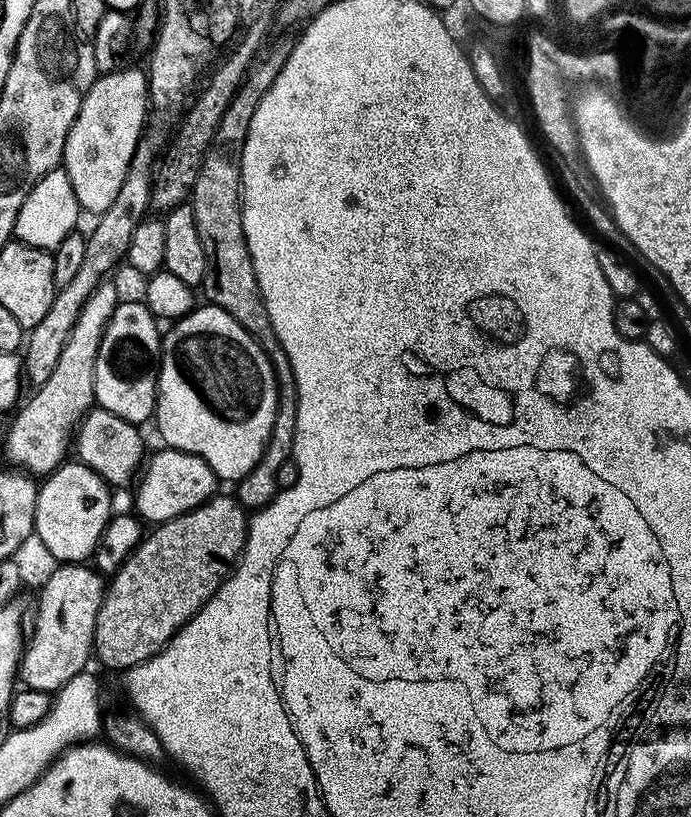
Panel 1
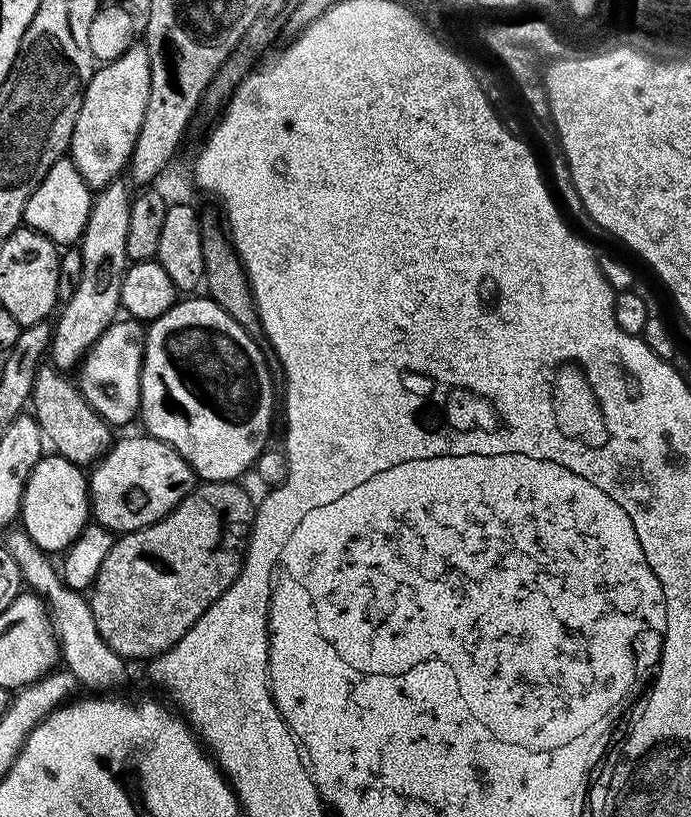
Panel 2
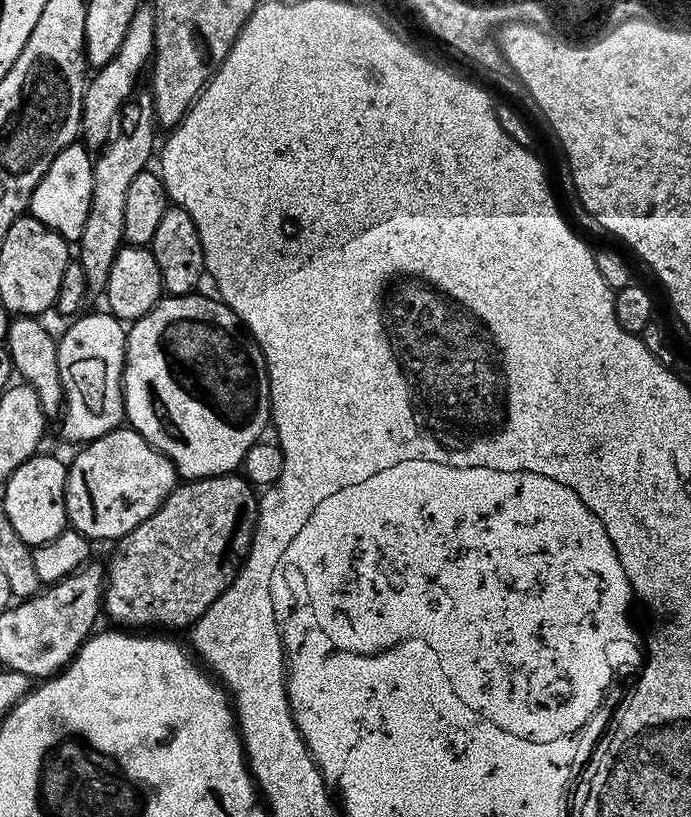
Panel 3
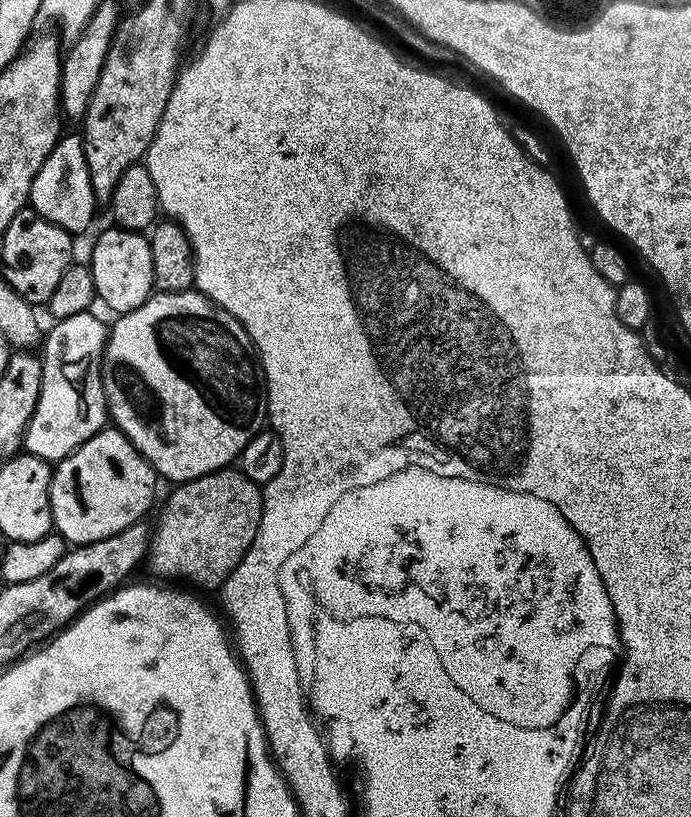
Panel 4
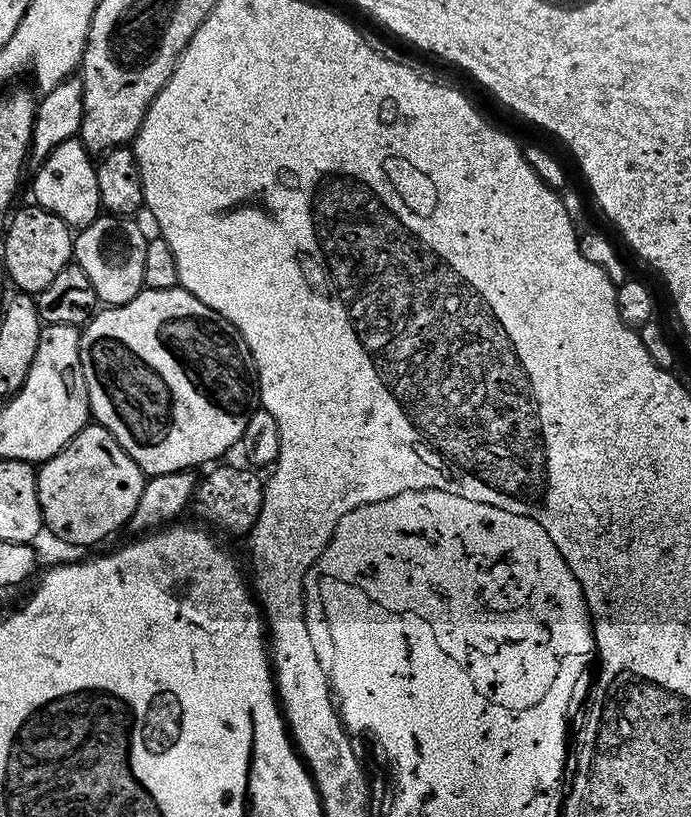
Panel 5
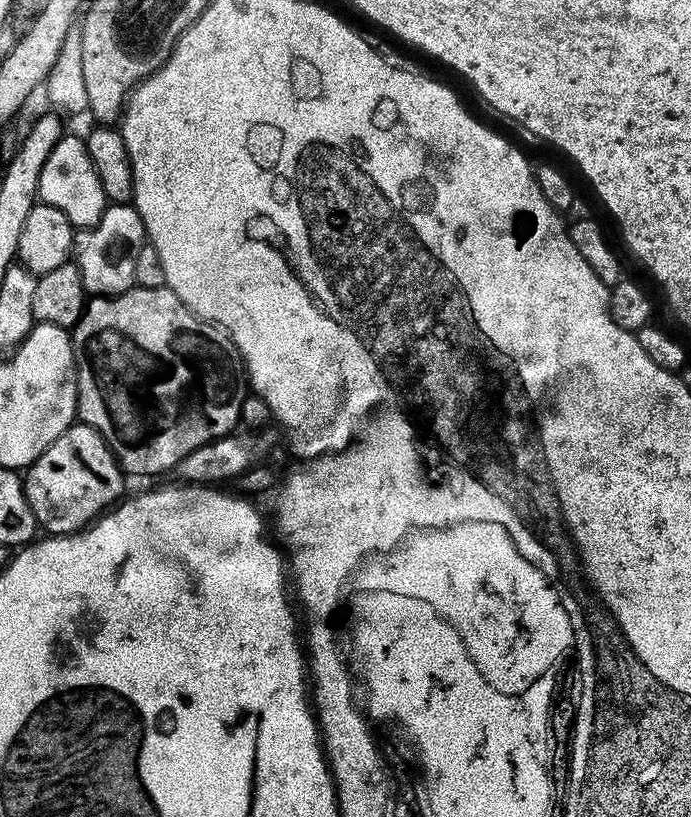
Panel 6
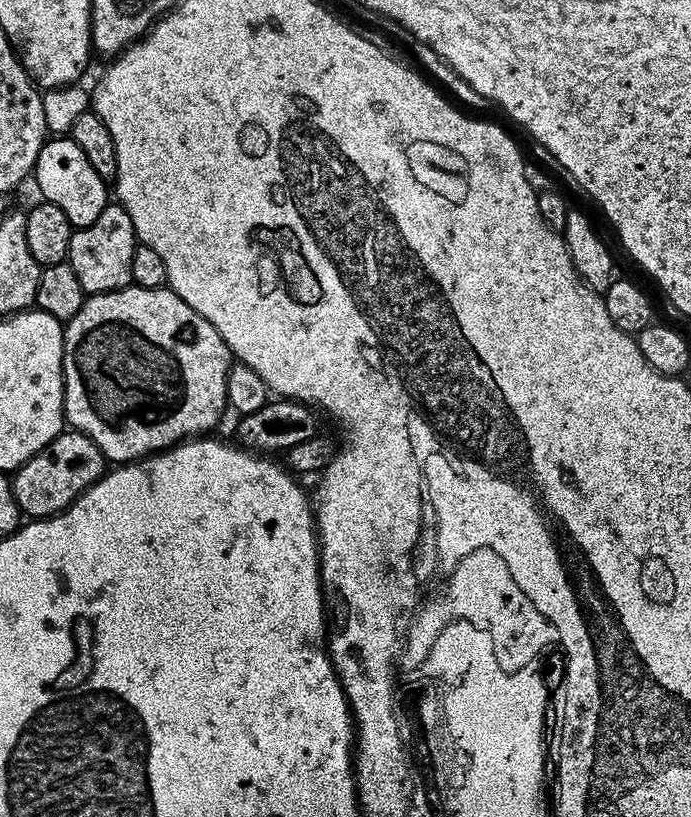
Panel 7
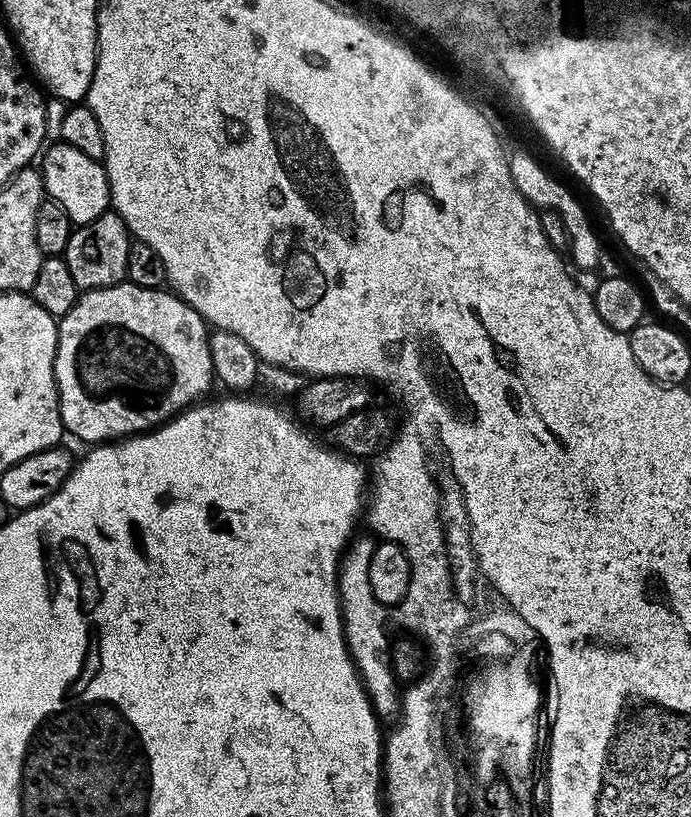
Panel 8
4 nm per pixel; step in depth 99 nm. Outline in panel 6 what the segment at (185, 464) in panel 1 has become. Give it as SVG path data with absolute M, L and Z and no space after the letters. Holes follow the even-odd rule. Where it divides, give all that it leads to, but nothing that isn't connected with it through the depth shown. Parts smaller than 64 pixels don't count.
M73 422L67 430L58 434L58 438L46 446L44 453L28 465L22 479L24 493L37 525L53 536L65 536L67 532L79 532L81 528L87 528L97 516L107 512L125 495L126 473L112 453L112 447L102 438L102 434L98 434L98 430L83 422Z

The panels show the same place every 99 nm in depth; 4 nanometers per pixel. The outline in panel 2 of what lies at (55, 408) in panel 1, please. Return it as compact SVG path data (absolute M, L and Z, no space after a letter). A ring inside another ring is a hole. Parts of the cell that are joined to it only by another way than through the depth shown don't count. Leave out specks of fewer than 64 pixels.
M117 178L99 189L92 197L92 209L78 241L82 254L82 278L78 282L78 290L74 290L74 295L63 301L55 317L56 324L54 323L52 328L50 364L53 368L75 369L87 356L88 349L95 346L98 338L102 338L104 331L114 323L121 311L122 282L130 263L126 254L126 229L130 227L133 195L129 181Z

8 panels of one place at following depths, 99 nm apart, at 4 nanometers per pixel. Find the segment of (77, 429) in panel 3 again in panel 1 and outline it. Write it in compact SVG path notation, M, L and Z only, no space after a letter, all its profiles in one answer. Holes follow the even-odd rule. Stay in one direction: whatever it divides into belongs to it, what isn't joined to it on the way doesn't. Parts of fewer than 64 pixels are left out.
M139 299L136 300L130 301L129 304L117 303L114 314L108 319L108 329L104 331L96 363L95 403L110 414L118 414L118 418L140 426L143 425L143 420L151 421L156 410L156 373L162 351L162 328L159 328L161 325L148 305Z

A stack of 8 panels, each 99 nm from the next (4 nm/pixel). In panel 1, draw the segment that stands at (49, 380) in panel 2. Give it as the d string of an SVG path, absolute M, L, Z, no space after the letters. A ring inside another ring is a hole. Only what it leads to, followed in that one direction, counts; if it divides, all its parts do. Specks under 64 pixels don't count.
M93 406L88 409L74 433L74 452L80 455L77 456L79 463L97 472L104 483L113 489L120 488L123 484L131 485L146 460L140 431L137 425L118 418L118 414L110 414L105 408Z

